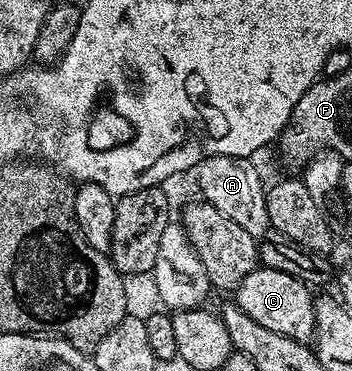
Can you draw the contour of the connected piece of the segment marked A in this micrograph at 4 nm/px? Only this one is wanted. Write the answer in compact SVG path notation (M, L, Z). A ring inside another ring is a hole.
M213 156L202 161L196 169L198 188L202 191L201 199L216 206L224 218L232 218L236 226L248 230L256 238L262 238L271 231L268 210L266 209L266 188L258 177L256 169L249 159L240 156Z

